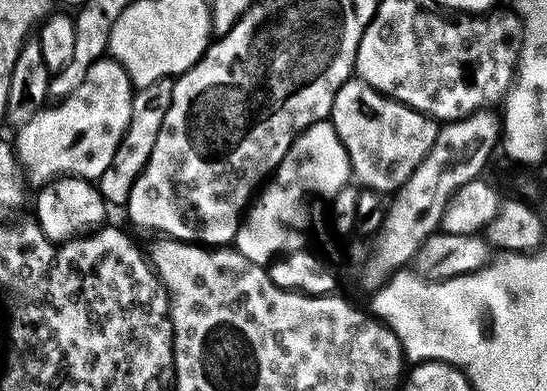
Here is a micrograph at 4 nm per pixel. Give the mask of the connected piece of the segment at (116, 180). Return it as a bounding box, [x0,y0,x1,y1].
[97,78,175,205]

